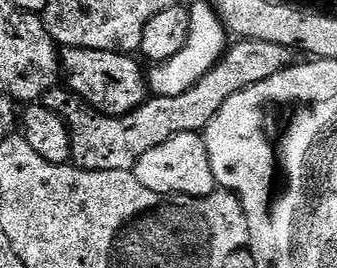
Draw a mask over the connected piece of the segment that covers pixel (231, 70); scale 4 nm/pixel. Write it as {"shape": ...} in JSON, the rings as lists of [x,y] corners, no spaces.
{"shape":[[[240,39],[228,46],[197,85],[185,89],[185,93],[178,97],[157,95],[148,98],[146,103],[127,115],[102,115],[63,85],[46,91],[41,101],[65,121],[71,138],[71,163],[74,166],[86,171],[134,172],[137,161],[141,161],[149,149],[157,149],[157,145],[169,141],[169,137],[177,137],[177,133],[206,132],[209,121],[217,117],[221,105],[225,105],[229,97],[248,89],[249,85],[257,85],[257,81],[265,81],[281,73],[287,67],[294,67],[296,62],[296,52],[285,45]]]}

